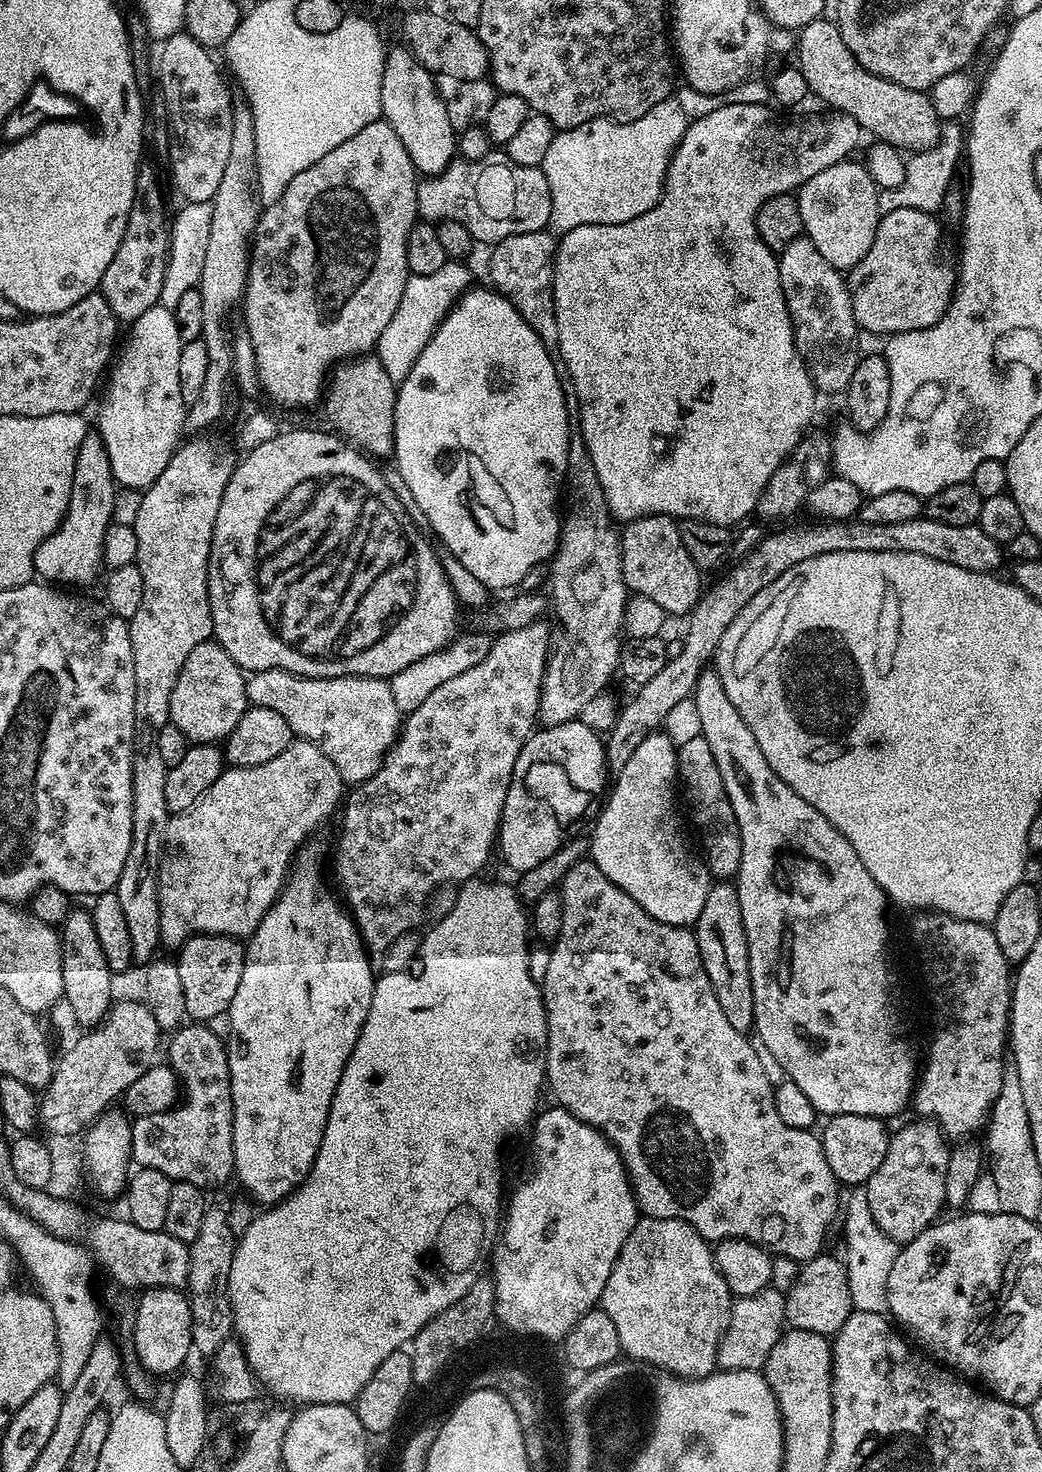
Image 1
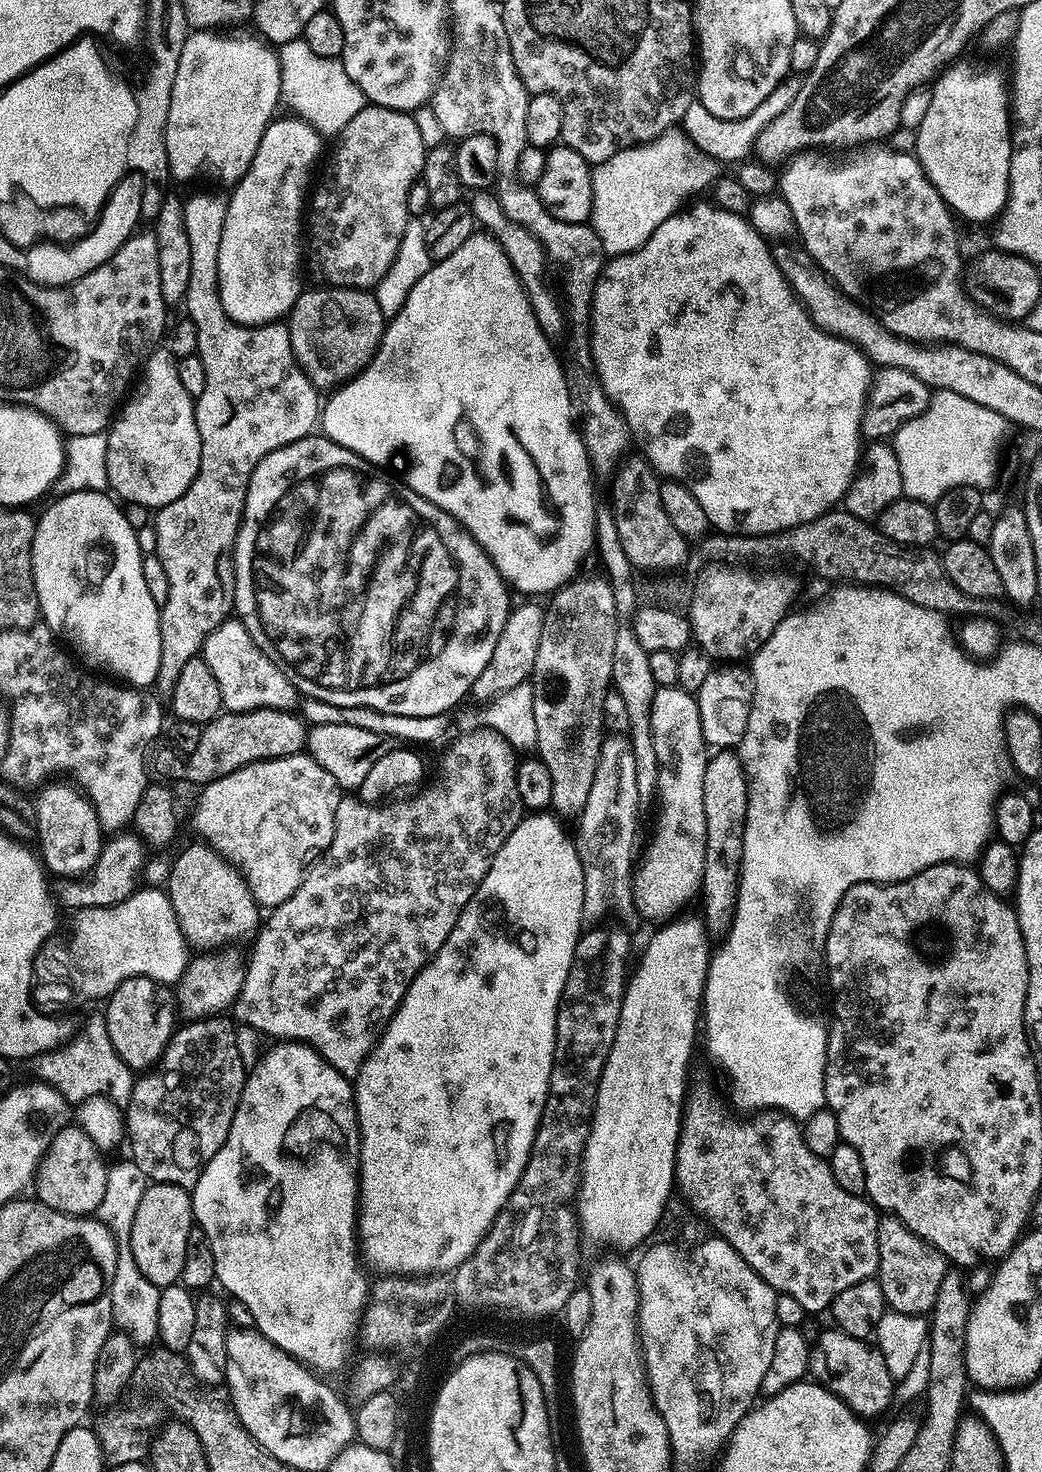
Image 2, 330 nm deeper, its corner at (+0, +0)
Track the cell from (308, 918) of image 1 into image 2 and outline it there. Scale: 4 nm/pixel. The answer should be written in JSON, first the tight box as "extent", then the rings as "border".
{"extent":[190,1042,370,1373],"border":[[[276,1042],[271,1046],[273,1048],[269,1052],[267,1049],[255,1067],[245,1075],[244,1089],[234,1110],[230,1134],[226,1134],[226,1142],[222,1142],[218,1154],[210,1158],[198,1182],[190,1189],[192,1214],[195,1223],[206,1234],[210,1242],[210,1250],[214,1250],[214,1266],[219,1287],[224,1287],[223,1291],[229,1297],[232,1295],[231,1299],[235,1303],[246,1306],[246,1310],[250,1310],[256,1323],[255,1331],[261,1332],[270,1342],[274,1342],[274,1346],[278,1346],[293,1359],[317,1373],[336,1372],[347,1362],[351,1352],[353,1355],[370,1295],[370,1280],[368,1282],[368,1276],[364,1273],[365,1265],[358,1255],[358,1213],[361,1211],[362,1203],[360,1200],[360,1127],[356,1113],[356,1098],[349,1077],[334,1070],[334,1066],[326,1063],[308,1044]]]}

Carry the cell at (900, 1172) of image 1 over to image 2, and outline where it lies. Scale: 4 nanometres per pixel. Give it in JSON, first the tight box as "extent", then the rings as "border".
{"extent":[878,1218,950,1317],"border":[[[895,1218],[881,1219],[878,1244],[878,1279],[885,1305],[891,1311],[907,1316],[923,1317],[931,1313],[940,1296],[942,1282],[950,1270],[950,1261],[934,1245],[918,1239],[901,1220]]]}

